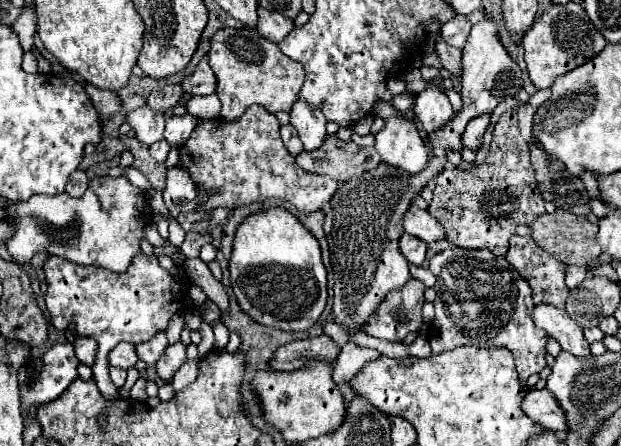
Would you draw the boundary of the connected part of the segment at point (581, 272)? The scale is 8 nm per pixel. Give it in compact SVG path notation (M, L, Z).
M568 266L568 270L566 270L566 284L570 288L576 288L584 278L586 278L586 268L584 266Z

